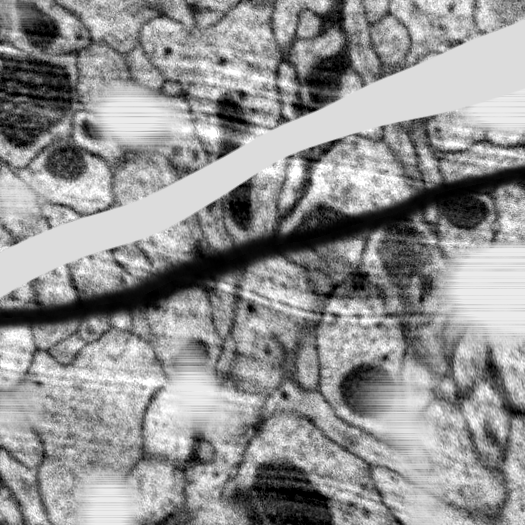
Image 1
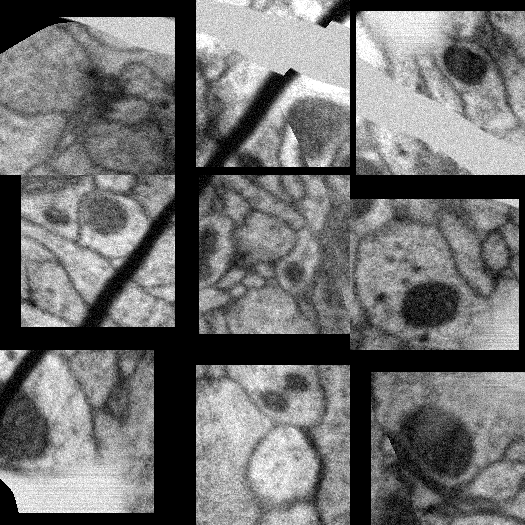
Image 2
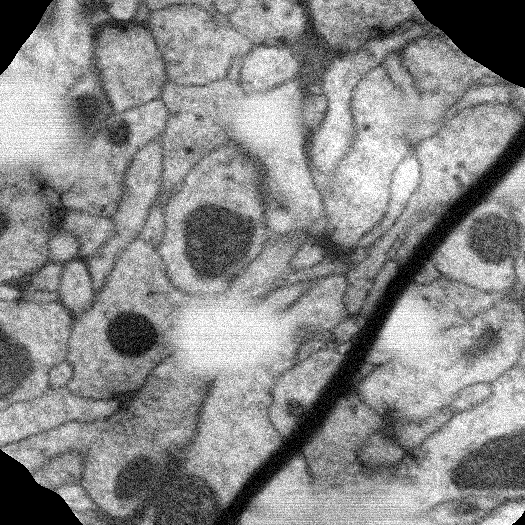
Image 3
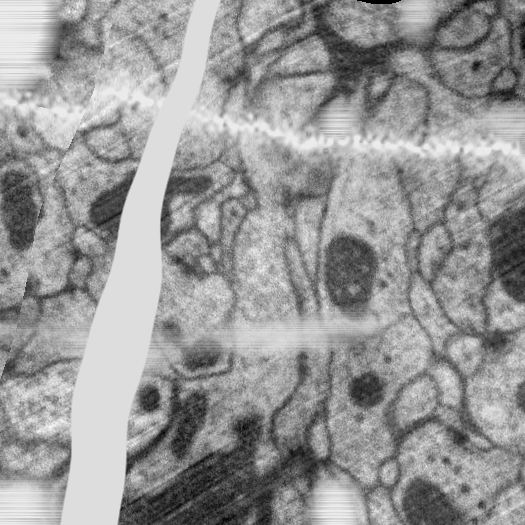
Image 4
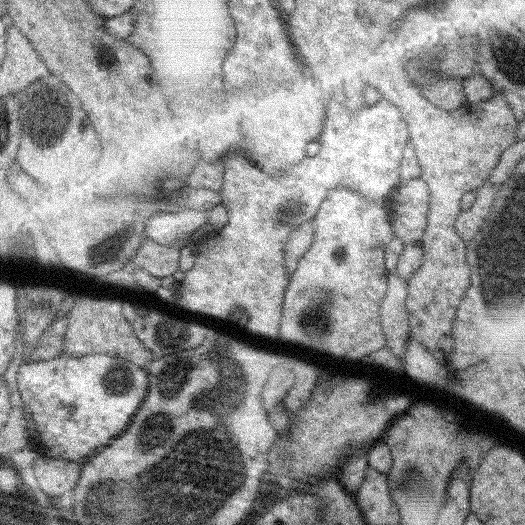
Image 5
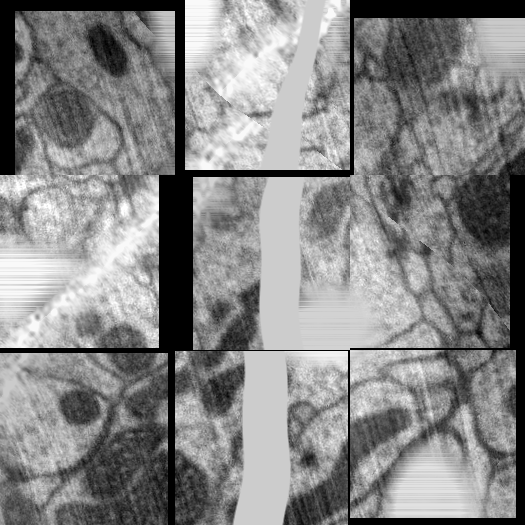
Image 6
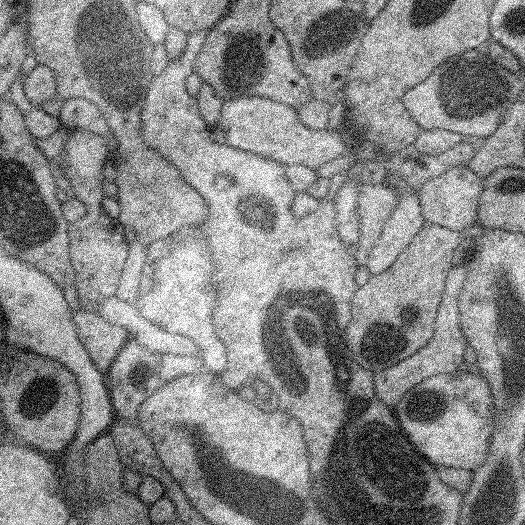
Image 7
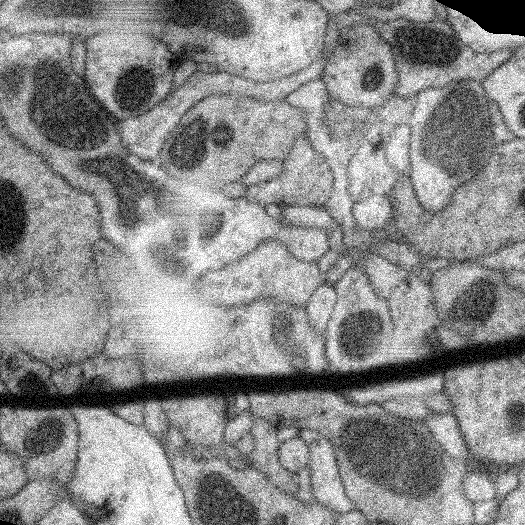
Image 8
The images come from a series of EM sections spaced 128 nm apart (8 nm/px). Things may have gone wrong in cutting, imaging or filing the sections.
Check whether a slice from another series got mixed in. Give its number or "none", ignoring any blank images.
none

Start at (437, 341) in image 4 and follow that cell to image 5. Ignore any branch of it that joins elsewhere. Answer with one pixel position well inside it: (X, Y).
(393, 312)

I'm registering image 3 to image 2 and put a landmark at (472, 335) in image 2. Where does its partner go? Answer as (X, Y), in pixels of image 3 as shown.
(86, 365)

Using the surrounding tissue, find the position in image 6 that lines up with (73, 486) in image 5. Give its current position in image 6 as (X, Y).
(40, 507)

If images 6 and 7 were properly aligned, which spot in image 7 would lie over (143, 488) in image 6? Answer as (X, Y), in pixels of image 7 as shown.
(364, 484)

